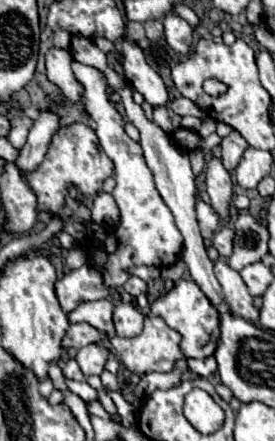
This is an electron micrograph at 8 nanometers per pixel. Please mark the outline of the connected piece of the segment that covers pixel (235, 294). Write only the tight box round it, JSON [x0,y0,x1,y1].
[214,259,258,323]

